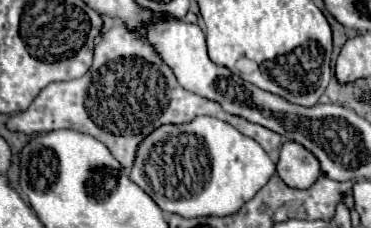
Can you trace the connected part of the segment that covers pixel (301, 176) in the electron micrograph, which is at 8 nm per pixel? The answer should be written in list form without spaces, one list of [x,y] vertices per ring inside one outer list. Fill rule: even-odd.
[[[285,141],[281,147],[279,163],[277,163],[279,177],[295,187],[295,189],[309,189],[321,175],[319,161],[309,149],[303,145],[295,145],[295,141]]]

